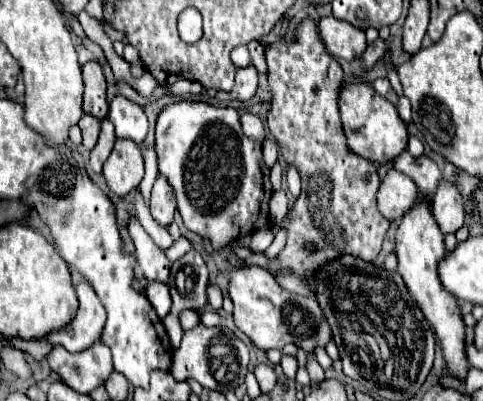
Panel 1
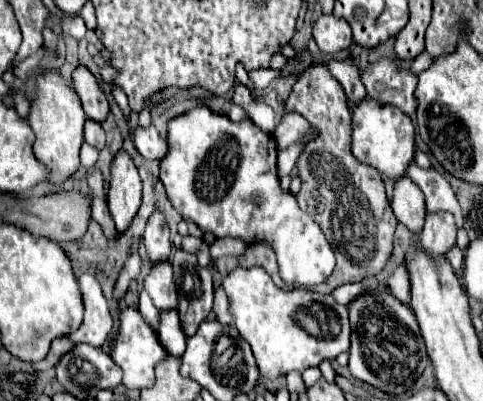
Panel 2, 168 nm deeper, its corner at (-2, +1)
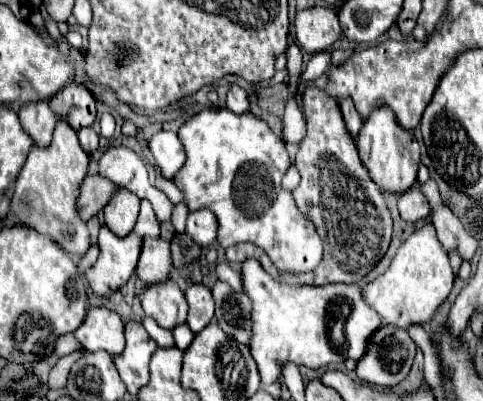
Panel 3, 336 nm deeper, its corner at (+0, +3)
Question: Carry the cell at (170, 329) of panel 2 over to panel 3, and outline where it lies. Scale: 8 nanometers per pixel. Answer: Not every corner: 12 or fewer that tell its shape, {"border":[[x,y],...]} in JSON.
{"border":[[186,324],[172,330],[176,346],[186,350],[194,332]]}

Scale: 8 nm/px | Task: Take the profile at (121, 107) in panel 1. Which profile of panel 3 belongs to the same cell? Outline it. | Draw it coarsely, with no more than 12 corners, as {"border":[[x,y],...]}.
{"border":[[158,132],[150,150],[162,176],[174,178],[186,154],[176,132]]}

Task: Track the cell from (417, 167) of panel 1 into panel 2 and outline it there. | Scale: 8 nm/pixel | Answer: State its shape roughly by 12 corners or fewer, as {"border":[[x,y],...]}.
{"border":[[410,162],[406,174],[424,192],[428,212],[462,212],[450,182],[436,168]]}

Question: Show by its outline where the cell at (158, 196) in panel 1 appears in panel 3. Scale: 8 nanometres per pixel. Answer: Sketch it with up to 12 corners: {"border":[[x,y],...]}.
{"border":[[144,238],[136,276],[144,286],[168,280],[170,242]]}

